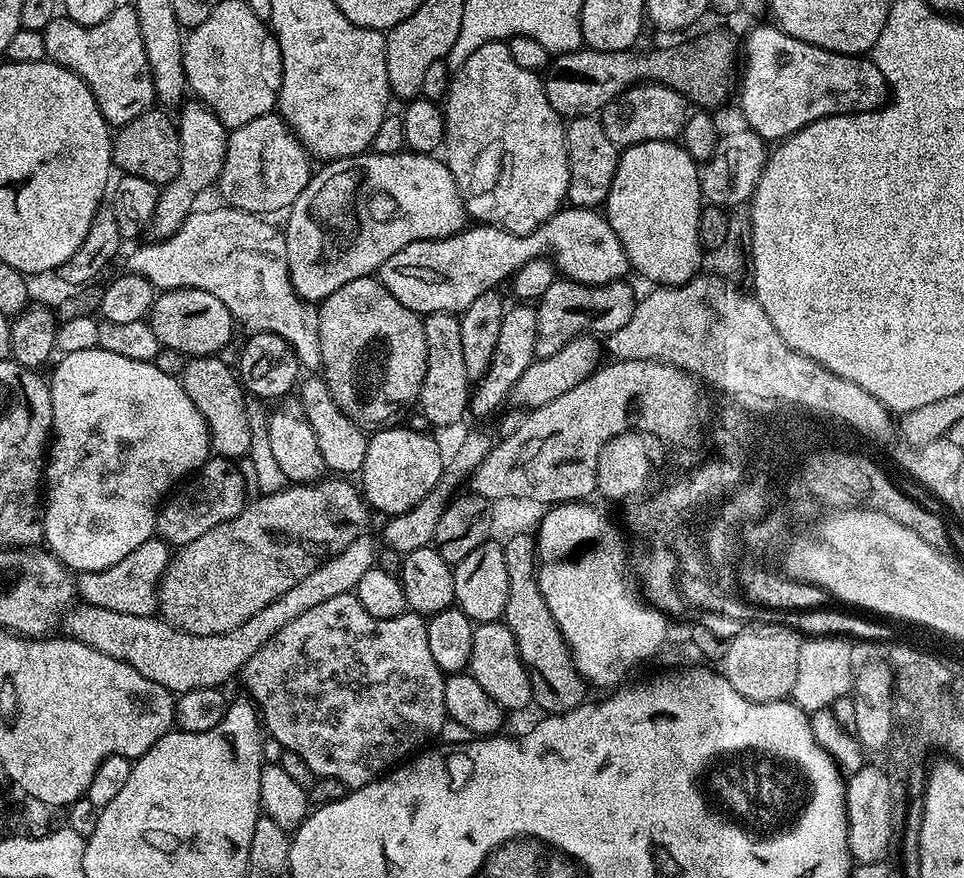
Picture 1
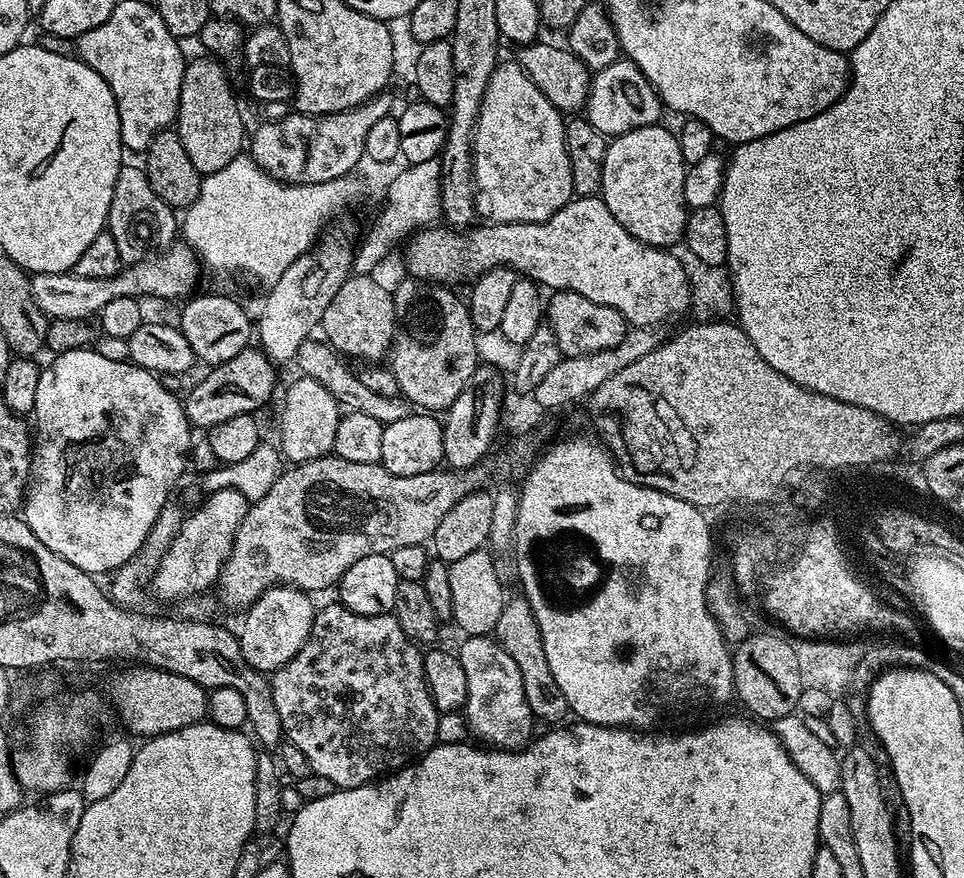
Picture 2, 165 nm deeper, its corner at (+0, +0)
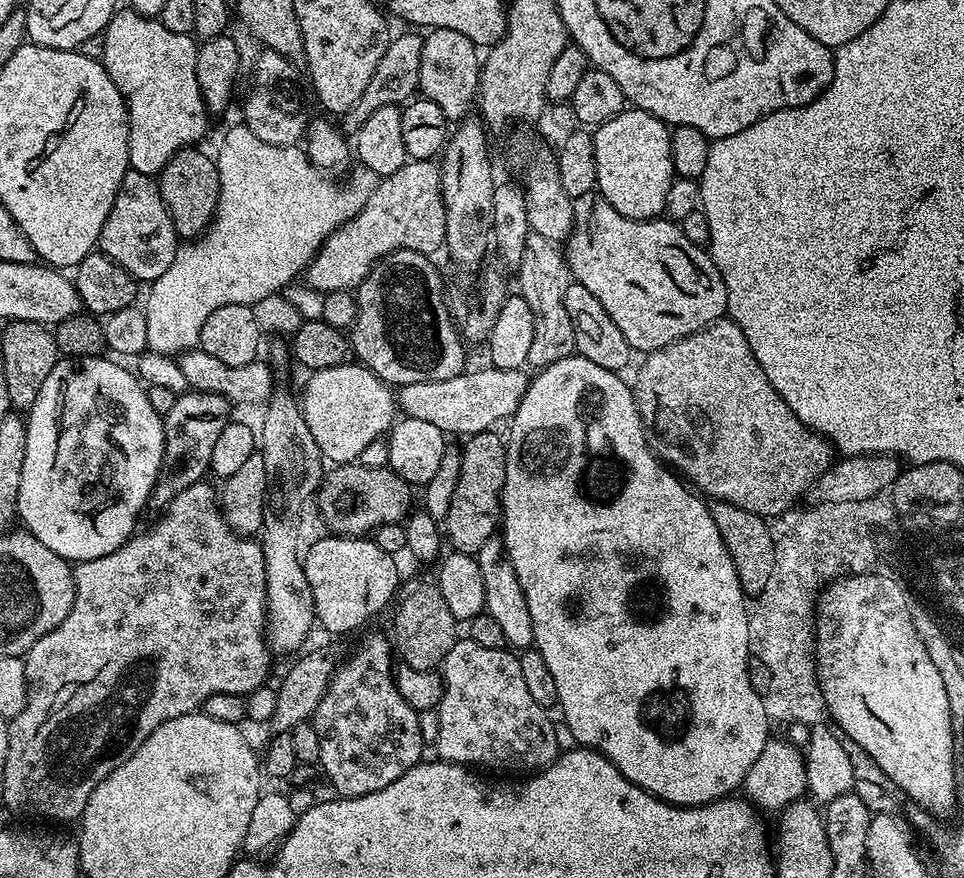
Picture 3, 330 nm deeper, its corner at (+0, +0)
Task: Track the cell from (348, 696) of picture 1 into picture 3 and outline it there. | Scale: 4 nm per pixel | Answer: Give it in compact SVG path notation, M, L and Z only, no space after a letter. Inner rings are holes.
M368 636L356 648L356 653L333 671L326 694L315 712L311 713L310 723L317 732L320 749L319 767L324 767L328 780L337 788L341 797L365 796L374 794L374 790L382 790L390 786L406 770L421 763L426 745L419 728L420 713L398 694L394 675L394 648L389 637Z

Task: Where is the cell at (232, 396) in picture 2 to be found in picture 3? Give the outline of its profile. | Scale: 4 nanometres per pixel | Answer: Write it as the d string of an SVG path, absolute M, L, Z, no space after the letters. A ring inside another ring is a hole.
M189 390L178 395L170 412L162 416L164 421L164 466L152 491L151 507L167 508L178 493L186 486L201 483L210 472L210 454L214 454L214 442L218 434L230 422L230 402L225 396Z

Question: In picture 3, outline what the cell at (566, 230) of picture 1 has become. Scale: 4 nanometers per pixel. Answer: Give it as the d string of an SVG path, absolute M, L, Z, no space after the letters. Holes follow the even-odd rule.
M593 190L575 197L572 205L572 232L568 235L566 247L568 247L566 261L571 279L577 284L586 286L586 290L590 290L590 294L594 294L594 298L598 298L598 302L602 302L606 314L610 314L610 318L614 318L614 326L618 326L618 330L622 330L622 338L626 338L629 348L637 353L647 354L662 350L698 330L707 328L709 324L715 324L728 311L726 282L722 282L722 274L718 270L718 266L714 266L712 257L701 245L690 242L690 238L686 238L683 227L679 223L667 218L653 218L651 220L626 218L622 214L618 214L618 210L614 210L614 206L610 206L610 202L606 202L606 198L600 195L599 191Z

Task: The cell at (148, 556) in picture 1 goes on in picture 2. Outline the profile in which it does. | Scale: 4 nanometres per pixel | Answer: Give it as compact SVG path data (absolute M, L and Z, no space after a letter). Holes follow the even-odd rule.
M220 489L209 493L194 514L189 513L170 542L166 554L161 558L150 579L151 591L156 591L162 600L182 600L213 587L218 581L220 570L232 552L233 540L238 526L248 512L250 503L236 489Z

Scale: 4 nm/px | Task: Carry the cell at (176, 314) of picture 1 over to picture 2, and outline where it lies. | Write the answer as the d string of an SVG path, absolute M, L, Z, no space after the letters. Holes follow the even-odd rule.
M196 294L187 301L188 304L180 312L178 327L180 333L190 342L190 350L197 361L204 366L215 366L222 362L230 362L234 354L249 347L254 340L254 320L236 300L228 296L200 296Z

